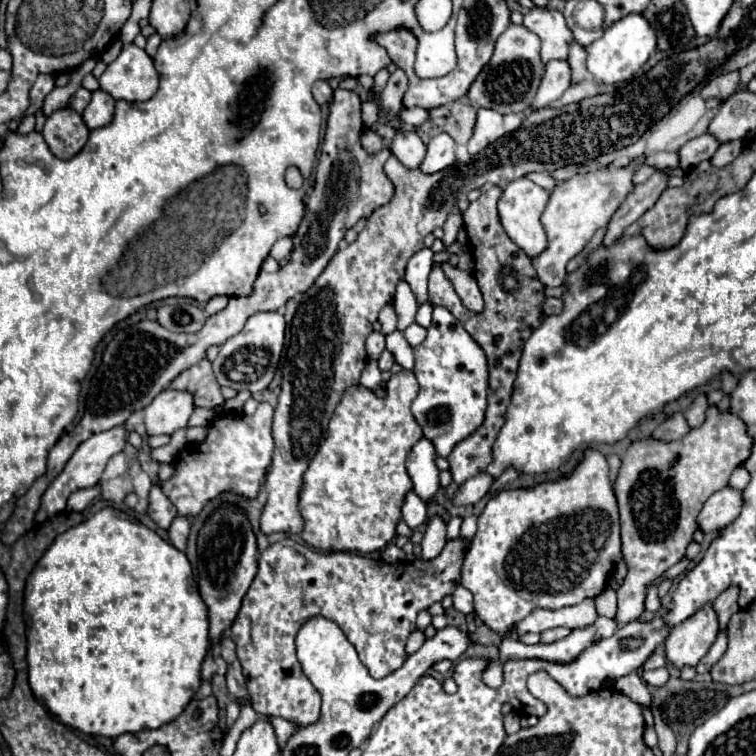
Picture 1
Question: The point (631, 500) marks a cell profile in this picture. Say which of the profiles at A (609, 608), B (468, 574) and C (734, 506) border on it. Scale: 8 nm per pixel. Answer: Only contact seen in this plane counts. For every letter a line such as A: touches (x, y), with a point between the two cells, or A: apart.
A: touches (616, 604)
B: touches (619, 520)
C: touches (704, 503)

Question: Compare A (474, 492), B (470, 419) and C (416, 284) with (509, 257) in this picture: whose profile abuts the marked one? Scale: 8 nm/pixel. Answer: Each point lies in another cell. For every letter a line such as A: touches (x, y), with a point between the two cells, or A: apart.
A: touches (472, 477)
B: touches (487, 369)
C: touches (427, 284)

